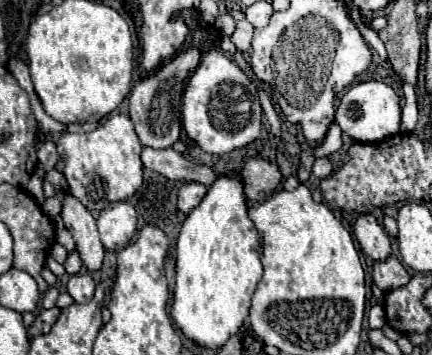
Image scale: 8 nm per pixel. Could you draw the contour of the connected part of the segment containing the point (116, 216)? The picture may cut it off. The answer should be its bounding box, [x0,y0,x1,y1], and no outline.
[98,202,136,250]

